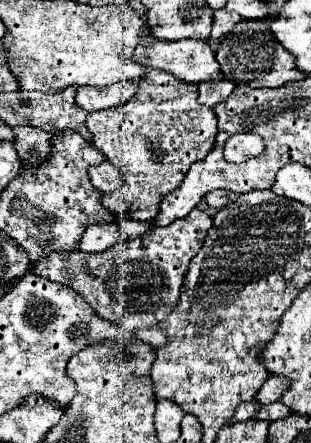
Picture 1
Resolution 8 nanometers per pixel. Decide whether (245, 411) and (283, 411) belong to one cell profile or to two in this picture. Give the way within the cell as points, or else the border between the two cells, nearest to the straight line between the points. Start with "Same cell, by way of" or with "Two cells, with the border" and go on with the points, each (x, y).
Two cells, with the border (254, 418), (254, 415), (257, 413), (257, 406), (259, 404)

